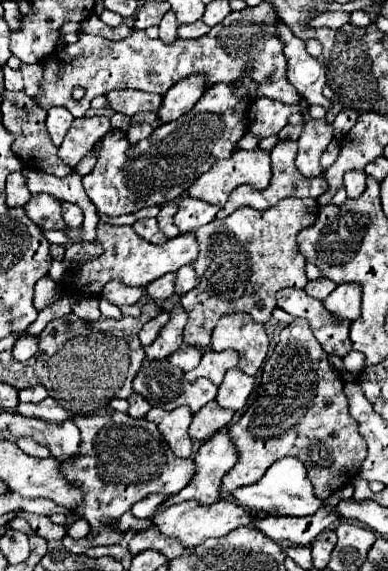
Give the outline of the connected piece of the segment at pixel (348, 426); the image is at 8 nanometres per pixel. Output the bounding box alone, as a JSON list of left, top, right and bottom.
[221,319,367,499]

